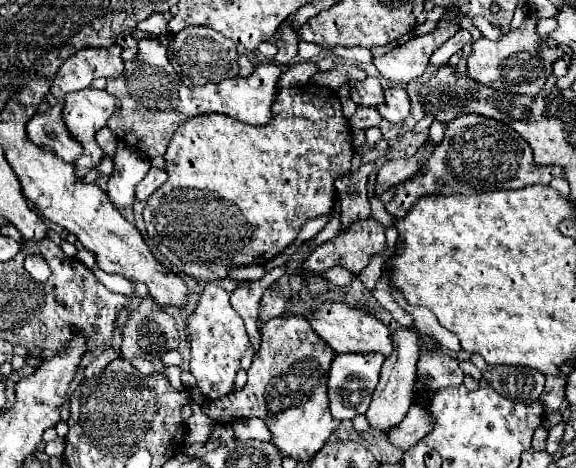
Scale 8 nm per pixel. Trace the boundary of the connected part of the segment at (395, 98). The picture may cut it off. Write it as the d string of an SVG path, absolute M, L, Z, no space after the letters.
M385 86L385 104L381 104L381 108L377 110L387 122L391 124L403 122L409 114L409 108L411 108L411 102L409 102L409 94L405 92L405 88Z

